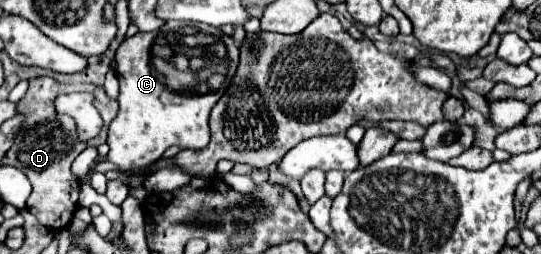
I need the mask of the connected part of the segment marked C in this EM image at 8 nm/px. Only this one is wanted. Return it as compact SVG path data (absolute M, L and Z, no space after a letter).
M166 21L164 27L160 27L158 31L152 31L152 33L136 33L134 37L126 39L118 49L116 49L116 77L118 77L118 83L120 83L120 95L118 95L118 101L120 101L120 111L118 111L118 117L110 123L108 127L108 147L110 147L110 153L108 153L108 161L122 167L122 169L140 169L140 167L148 167L148 165L154 165L162 153L172 147L172 145L178 145L180 149L202 149L208 145L210 141L210 129L208 129L208 117L210 117L210 111L212 107L216 105L218 97L222 97L236 73L236 67L238 67L238 47L234 43L232 37L224 35L220 29L216 27L210 27L210 25L196 25L192 21Z

